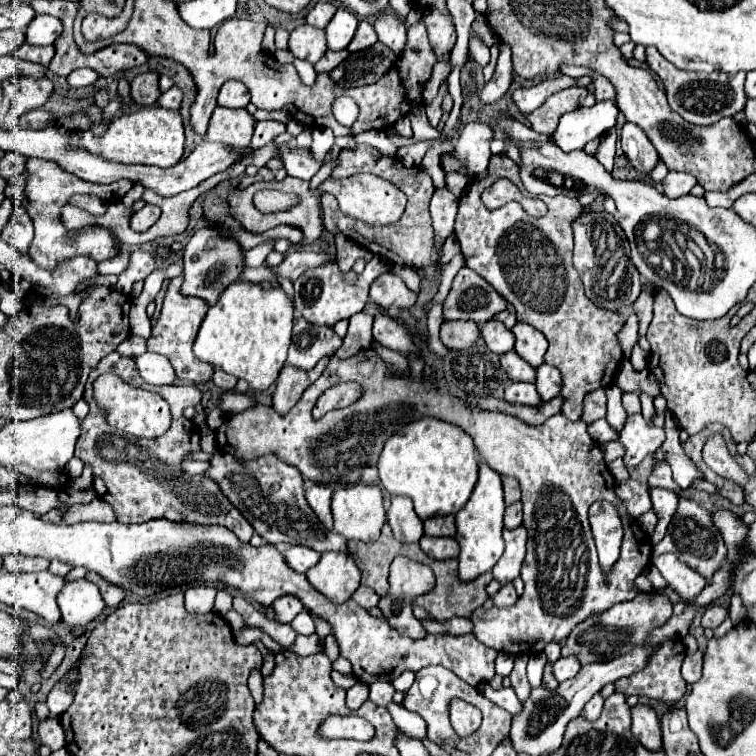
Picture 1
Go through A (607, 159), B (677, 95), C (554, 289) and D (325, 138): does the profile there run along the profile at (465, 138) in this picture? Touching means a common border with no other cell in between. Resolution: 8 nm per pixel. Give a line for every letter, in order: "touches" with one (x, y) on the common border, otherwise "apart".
A: apart
B: apart
C: touches (484, 171)
D: apart

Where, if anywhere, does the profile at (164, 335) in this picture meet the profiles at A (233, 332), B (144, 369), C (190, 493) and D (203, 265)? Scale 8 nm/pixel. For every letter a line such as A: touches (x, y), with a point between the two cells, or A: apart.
A: touches (194, 341)
B: touches (169, 362)
C: touches (187, 381)
D: touches (191, 295)

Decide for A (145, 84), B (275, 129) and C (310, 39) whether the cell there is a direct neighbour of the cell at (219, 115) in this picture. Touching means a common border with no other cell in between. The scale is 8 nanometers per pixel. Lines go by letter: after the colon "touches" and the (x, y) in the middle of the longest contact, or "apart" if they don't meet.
A: apart
B: touches (252, 133)
C: apart

